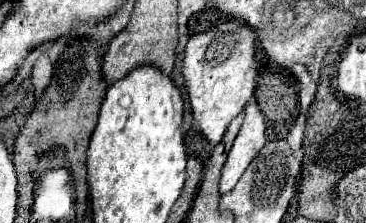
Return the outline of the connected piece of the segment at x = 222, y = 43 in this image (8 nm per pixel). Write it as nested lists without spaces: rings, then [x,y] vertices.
[[[238,21],[220,23],[208,31],[190,37],[184,51],[184,85],[192,105],[194,123],[216,145],[224,137],[230,121],[252,99],[258,85],[258,61],[256,61],[256,31]]]

